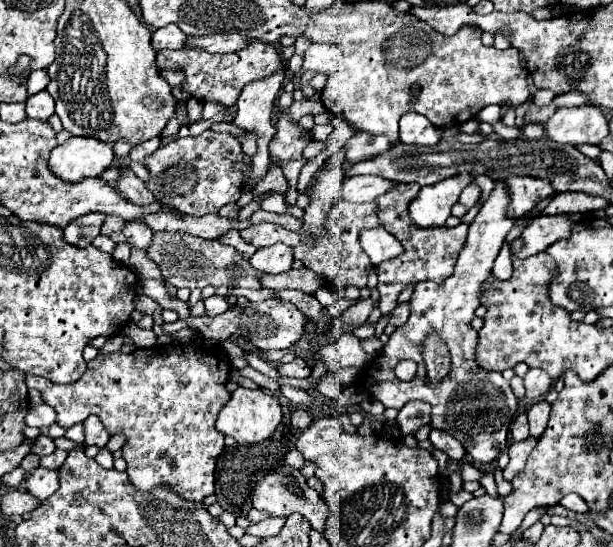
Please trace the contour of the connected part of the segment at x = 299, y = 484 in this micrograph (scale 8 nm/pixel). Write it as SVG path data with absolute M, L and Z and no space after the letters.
M283 469L283 473L269 473L265 475L253 489L253 507L267 511L277 517L289 517L291 513L303 515L313 529L323 531L325 529L325 519L327 519L327 505L319 499L317 491L311 489L305 481L305 477L295 471L295 469Z

